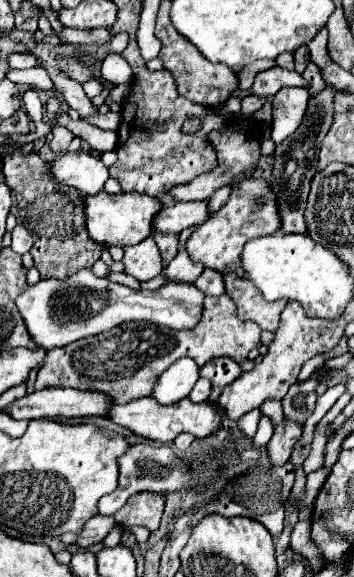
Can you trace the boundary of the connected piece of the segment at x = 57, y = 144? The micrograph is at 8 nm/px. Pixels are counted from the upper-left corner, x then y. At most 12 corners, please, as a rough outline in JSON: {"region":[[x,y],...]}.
{"region":[[61,126],[53,128],[49,142],[53,152],[67,150],[73,134]]}

